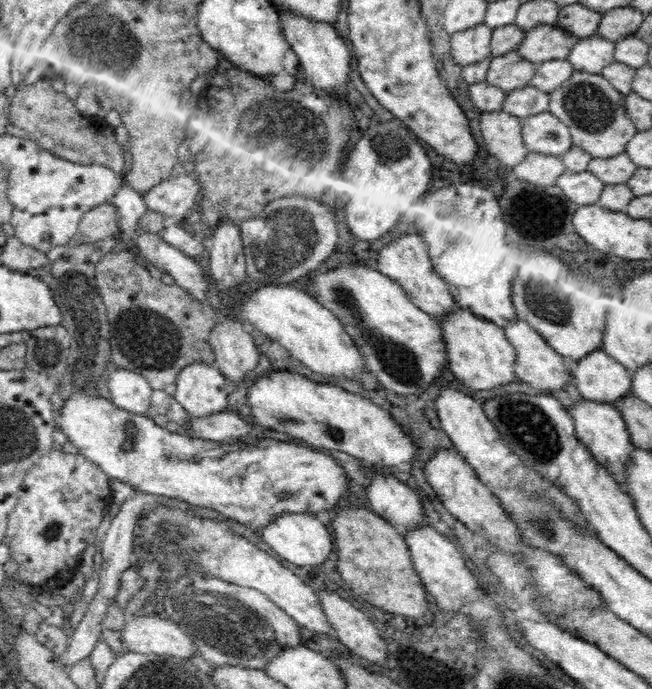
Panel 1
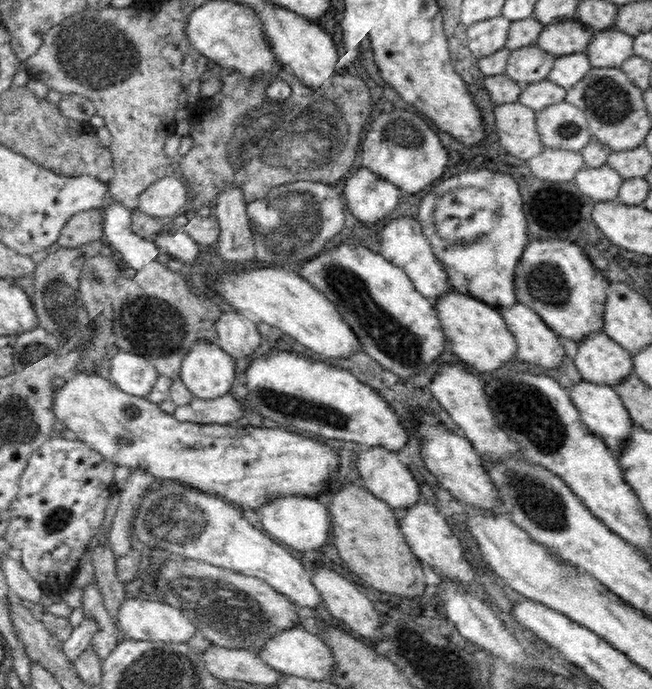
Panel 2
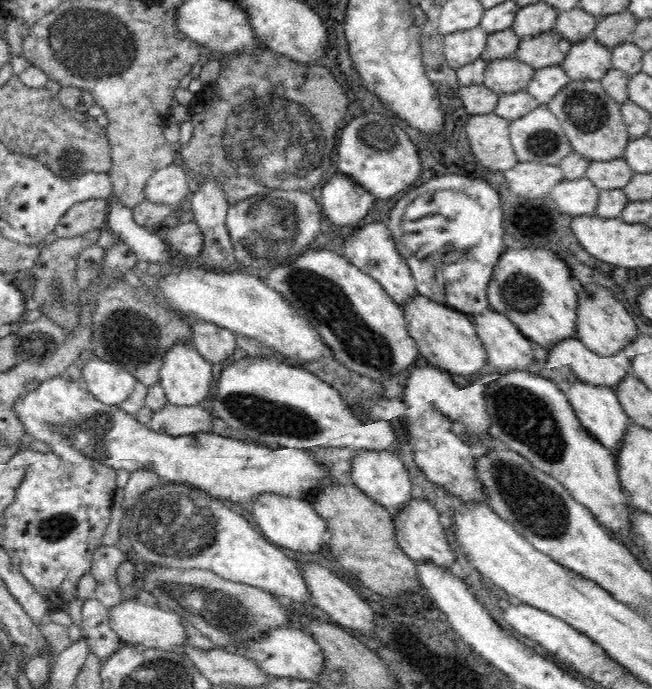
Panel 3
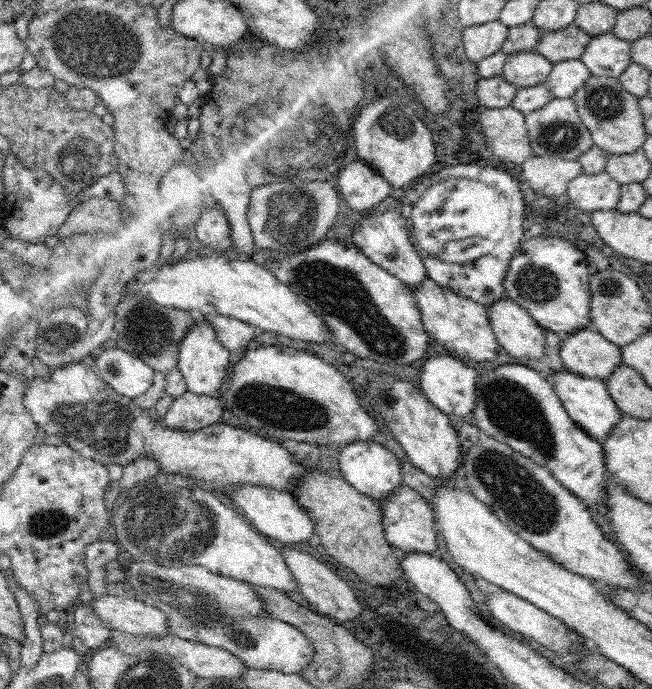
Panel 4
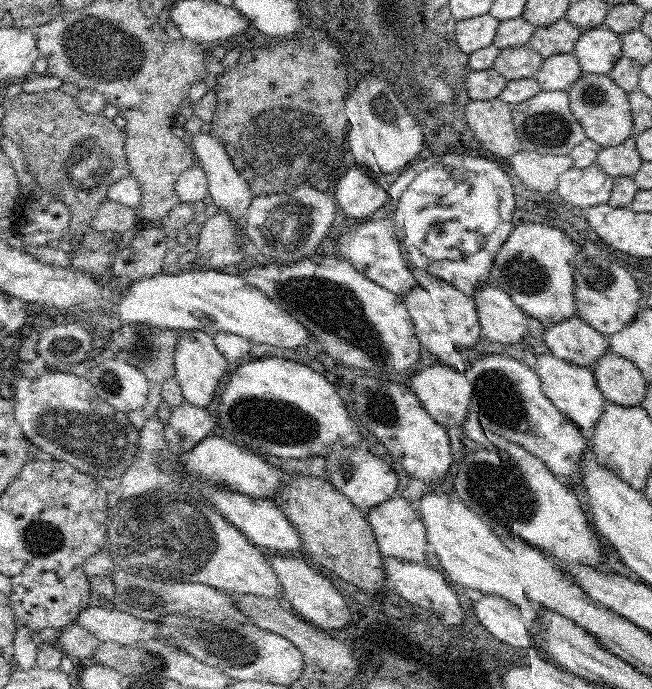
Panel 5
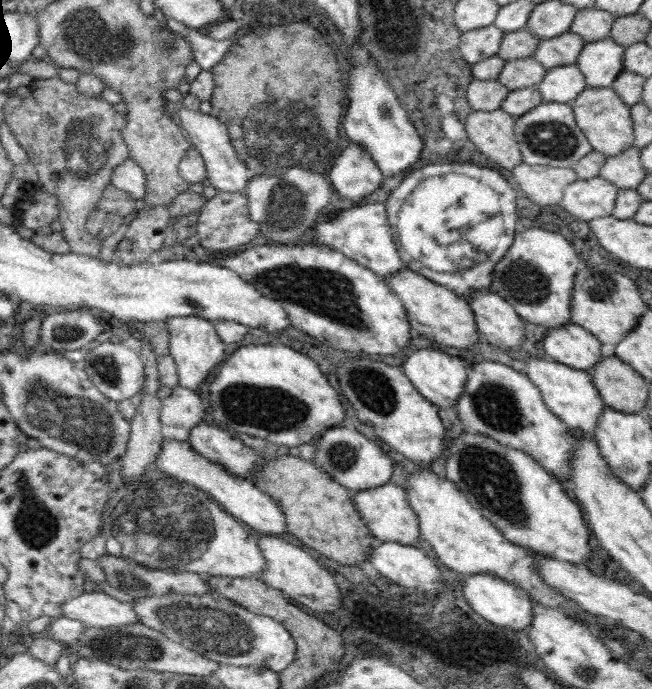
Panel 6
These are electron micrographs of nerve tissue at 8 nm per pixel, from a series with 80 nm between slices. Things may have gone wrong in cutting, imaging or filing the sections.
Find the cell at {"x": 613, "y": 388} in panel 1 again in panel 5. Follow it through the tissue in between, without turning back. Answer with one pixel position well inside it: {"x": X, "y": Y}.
{"x": 573, "y": 341}

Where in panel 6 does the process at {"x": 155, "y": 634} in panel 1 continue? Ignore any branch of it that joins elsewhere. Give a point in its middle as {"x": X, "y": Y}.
{"x": 98, "y": 609}

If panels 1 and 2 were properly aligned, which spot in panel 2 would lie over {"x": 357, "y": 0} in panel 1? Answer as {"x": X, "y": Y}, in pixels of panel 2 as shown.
{"x": 352, "y": 11}

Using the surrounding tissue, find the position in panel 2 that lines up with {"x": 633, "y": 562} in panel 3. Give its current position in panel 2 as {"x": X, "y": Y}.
{"x": 632, "y": 555}

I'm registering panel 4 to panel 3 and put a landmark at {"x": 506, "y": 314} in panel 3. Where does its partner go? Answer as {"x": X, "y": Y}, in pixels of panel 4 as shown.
{"x": 524, "y": 308}

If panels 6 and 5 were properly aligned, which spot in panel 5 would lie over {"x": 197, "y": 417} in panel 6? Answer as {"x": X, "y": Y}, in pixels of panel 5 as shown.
{"x": 201, "y": 428}

